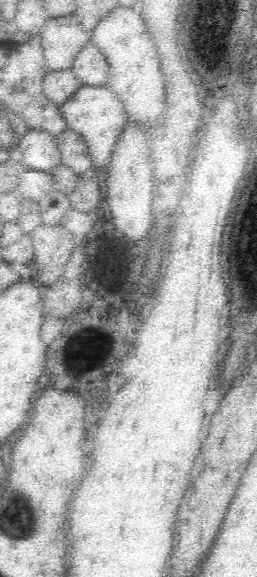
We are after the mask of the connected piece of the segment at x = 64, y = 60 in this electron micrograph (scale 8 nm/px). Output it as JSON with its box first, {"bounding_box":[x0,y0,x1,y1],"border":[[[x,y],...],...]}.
{"bounding_box":[32,17,90,71],"border":[[[76,17],[50,19],[44,25],[42,35],[36,35],[36,29],[32,33],[43,46],[46,65],[52,71],[72,69],[80,49],[90,41]]]}

